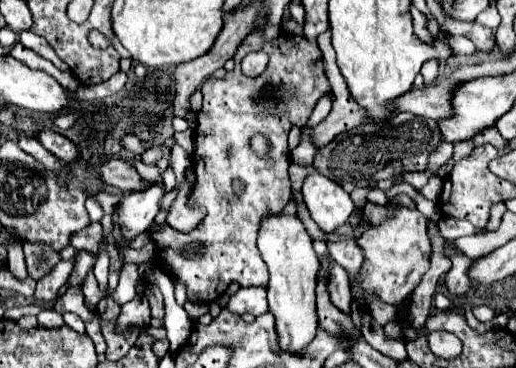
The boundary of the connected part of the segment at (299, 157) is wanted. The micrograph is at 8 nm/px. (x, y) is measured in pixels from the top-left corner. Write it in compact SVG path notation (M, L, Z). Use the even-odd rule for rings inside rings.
M303 128L301 142L299 142L299 146L291 152L291 160L301 162L301 164L311 164L311 162L313 162L313 156L315 156L315 146L311 144L309 128Z

